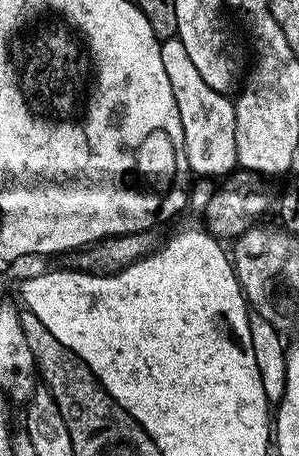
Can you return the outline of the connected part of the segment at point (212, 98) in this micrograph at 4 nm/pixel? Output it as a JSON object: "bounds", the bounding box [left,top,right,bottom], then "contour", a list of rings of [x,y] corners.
{"bounds":[160,37,238,177],"contour":[[[177,37],[161,40],[160,57],[164,60],[164,69],[168,73],[168,81],[172,84],[172,97],[176,97],[176,109],[180,109],[180,125],[184,125],[184,149],[188,157],[191,172],[198,177],[226,177],[238,167],[236,157],[236,113],[234,99],[230,95],[221,95],[212,85],[204,82],[204,77],[192,65],[188,52]]]}

